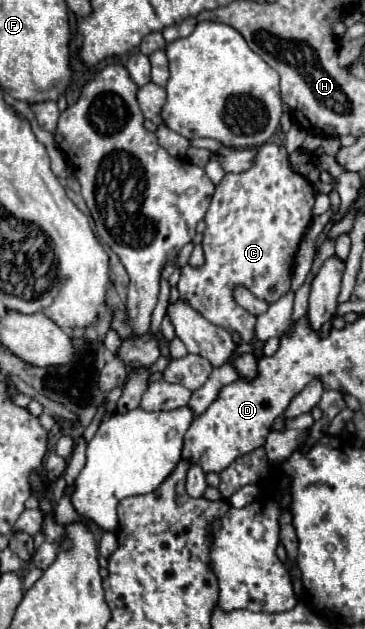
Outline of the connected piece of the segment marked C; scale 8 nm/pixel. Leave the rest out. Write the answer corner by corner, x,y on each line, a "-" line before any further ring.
272,142
258,146
250,170
244,170
238,174
232,174
232,172
224,174
224,178
216,186
212,204
204,218
206,230
204,230
202,248
204,248
206,264
202,268
184,266
180,270
180,280
178,280
180,300
188,302
208,322
222,326
228,332
238,332
244,342
252,342
254,354
258,358
262,358
264,342
256,342
256,334
254,334
256,316
250,314
248,310
244,310
242,306
238,306
232,292
236,286
244,286
256,298
266,300
270,304
270,302
280,300
290,290
290,274
292,274
294,256
298,252
302,236
306,234
310,220
312,220
312,206
314,206
314,190
304,176
300,176
298,172
294,172
290,168
286,148
272,144

